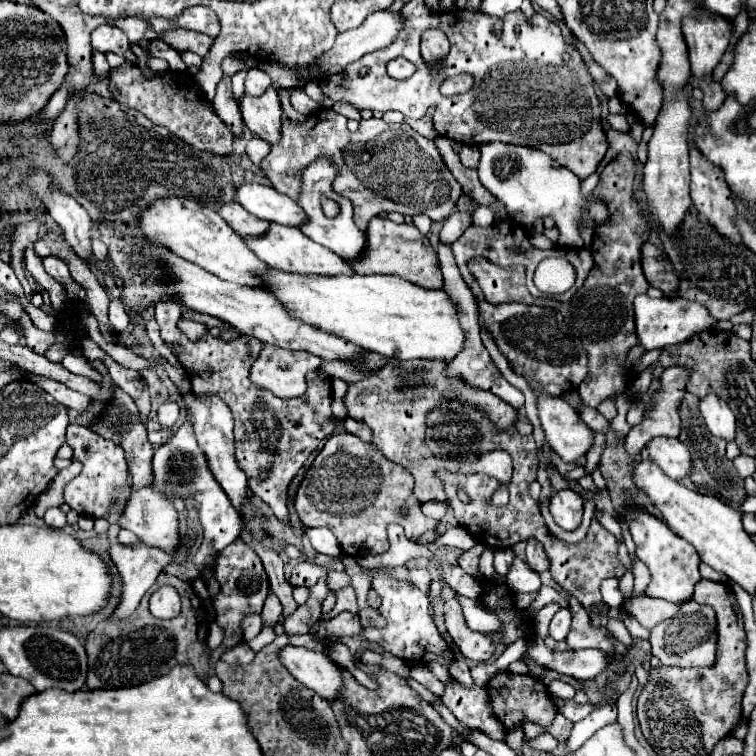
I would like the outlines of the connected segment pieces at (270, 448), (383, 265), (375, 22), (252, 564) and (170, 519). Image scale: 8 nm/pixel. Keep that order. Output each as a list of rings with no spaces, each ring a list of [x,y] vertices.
[[[156,302],[156,322],[160,324],[160,334],[166,340],[180,340],[180,344],[184,346],[184,350],[178,354],[180,364],[184,366],[186,374],[192,380],[192,388],[194,394],[198,396],[218,396],[222,398],[228,408],[234,414],[234,444],[236,444],[236,460],[238,466],[246,472],[248,476],[248,484],[252,494],[256,494],[258,498],[262,498],[273,511],[274,516],[278,520],[282,520],[282,524],[290,526],[290,514],[288,514],[288,506],[286,506],[286,494],[288,494],[288,486],[294,480],[294,476],[298,474],[298,470],[304,466],[304,462],[308,460],[308,456],[318,448],[318,444],[328,438],[334,432],[334,424],[332,424],[332,410],[330,410],[330,400],[332,400],[332,384],[330,378],[326,374],[316,376],[316,378],[308,378],[308,390],[304,396],[300,398],[292,398],[292,400],[282,400],[270,392],[262,392],[260,388],[256,388],[250,380],[248,380],[248,372],[252,362],[256,360],[258,352],[260,352],[260,340],[254,336],[238,336],[232,342],[224,342],[222,338],[212,338],[210,334],[206,334],[198,344],[192,344],[184,332],[178,330],[178,318],[182,312],[182,306],[176,302]]]
[[[374,216],[366,228],[366,248],[362,250],[362,256],[348,262],[356,274],[390,274],[402,276],[420,288],[442,288],[442,272],[438,268],[436,252],[414,224],[394,224],[388,218]]]
[[[382,10],[382,12],[374,12],[374,14],[370,14],[370,16],[362,22],[362,26],[358,26],[358,28],[354,28],[354,30],[350,30],[350,32],[342,32],[342,34],[338,34],[336,44],[334,44],[326,54],[322,54],[322,56],[318,58],[316,76],[320,78],[322,74],[324,74],[324,76],[338,74],[338,72],[342,72],[348,64],[360,60],[364,54],[374,52],[374,50],[378,50],[378,48],[386,48],[386,46],[390,46],[390,44],[396,40],[396,36],[402,32],[402,24],[404,24],[404,20],[402,20],[402,14],[400,14],[400,12],[388,12],[388,10]]]
[[[236,540],[218,554],[214,570],[216,570],[216,580],[220,582],[220,592],[214,598],[216,622],[226,632],[224,644],[238,644],[242,640],[242,620],[250,614],[262,612],[262,604],[270,592],[268,576],[262,562],[258,560],[258,554],[250,550],[250,546],[244,544],[242,540]]]
[[[140,488],[140,490],[134,490],[130,494],[130,502],[124,510],[124,514],[120,516],[120,526],[134,532],[144,544],[150,544],[150,546],[156,546],[160,548],[162,552],[170,552],[174,554],[180,546],[180,532],[178,532],[178,512],[176,508],[160,494],[160,492],[154,492],[152,488]]]

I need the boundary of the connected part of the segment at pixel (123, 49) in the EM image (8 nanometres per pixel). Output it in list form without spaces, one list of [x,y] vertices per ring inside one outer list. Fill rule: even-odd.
[[[102,24],[92,32],[92,48],[98,52],[114,52],[120,56],[126,56],[130,50],[126,34],[112,26],[112,24]]]

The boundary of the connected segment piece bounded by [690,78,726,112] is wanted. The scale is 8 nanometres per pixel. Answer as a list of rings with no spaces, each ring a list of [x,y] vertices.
[[[690,78],[690,80],[692,80],[694,86],[696,86],[696,84],[702,86],[702,90],[704,90],[704,108],[706,108],[706,112],[714,112],[714,110],[718,110],[718,108],[724,104],[726,92],[722,90],[720,84],[712,82],[712,78],[704,78],[704,80],[694,80],[694,78]]]

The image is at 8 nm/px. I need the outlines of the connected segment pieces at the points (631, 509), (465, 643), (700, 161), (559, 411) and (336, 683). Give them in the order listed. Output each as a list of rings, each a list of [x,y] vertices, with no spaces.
[[[628,504],[622,512],[624,522],[630,528],[630,534],[636,544],[636,556],[648,566],[652,582],[646,588],[646,596],[650,598],[664,598],[670,602],[680,602],[692,598],[694,584],[700,580],[700,556],[696,550],[682,538],[678,538],[660,518],[650,514],[646,508]]]
[[[448,586],[442,590],[442,598],[444,598],[444,606],[446,606],[446,630],[452,638],[452,642],[460,648],[460,652],[468,660],[474,660],[474,662],[490,660],[494,654],[492,640],[466,626],[460,604],[456,602],[454,596],[456,596],[454,590]]]
[[[696,146],[690,148],[690,196],[694,206],[702,216],[710,220],[718,228],[722,236],[734,242],[742,242],[738,230],[732,220],[736,214],[736,206],[730,200],[730,188],[724,180],[724,172],[718,166],[712,166]]]
[[[536,394],[538,418],[542,422],[550,448],[566,462],[576,462],[592,446],[592,430],[580,420],[578,412],[556,396]]]
[[[286,644],[284,648],[280,648],[278,658],[286,666],[286,670],[298,678],[298,682],[302,682],[322,698],[332,700],[334,696],[340,696],[342,678],[336,664],[328,656]]]

